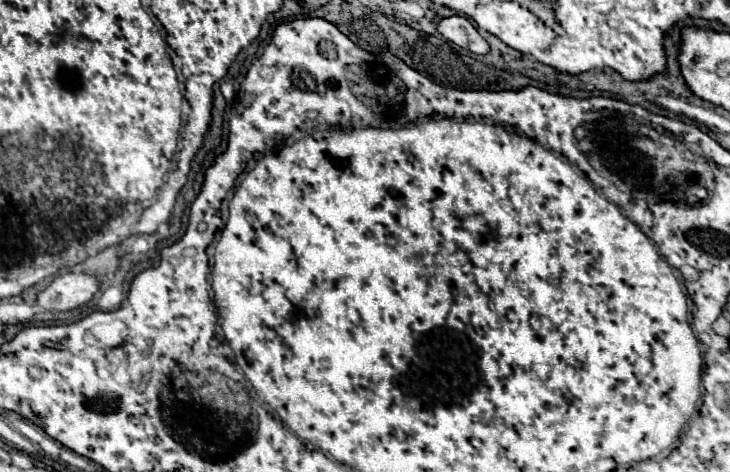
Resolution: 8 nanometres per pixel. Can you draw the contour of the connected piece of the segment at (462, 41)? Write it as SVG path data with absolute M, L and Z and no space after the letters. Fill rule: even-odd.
M464 16L442 18L440 24L438 24L438 30L450 42L454 42L456 46L466 48L474 54L488 54L490 52L490 44L480 36L480 32Z

